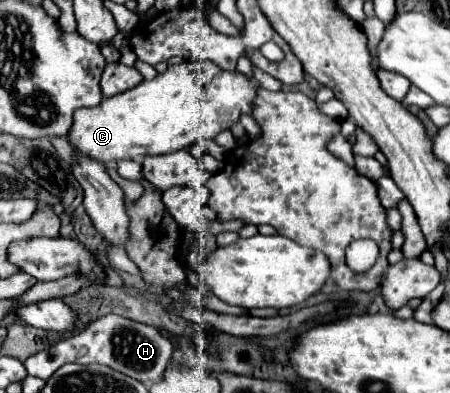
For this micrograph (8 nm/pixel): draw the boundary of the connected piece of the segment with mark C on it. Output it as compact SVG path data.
M189 60L175 66L167 66L167 70L163 74L157 74L153 80L143 80L139 86L123 94L105 98L95 108L77 110L73 118L73 128L69 132L71 144L75 144L75 148L81 150L85 156L95 158L106 166L116 167L117 160L133 160L142 164L147 156L191 148L199 140L213 140L219 132L237 124L243 114L251 116L257 90L259 86L253 82L253 78L237 70L219 70L219 66L207 60Z

